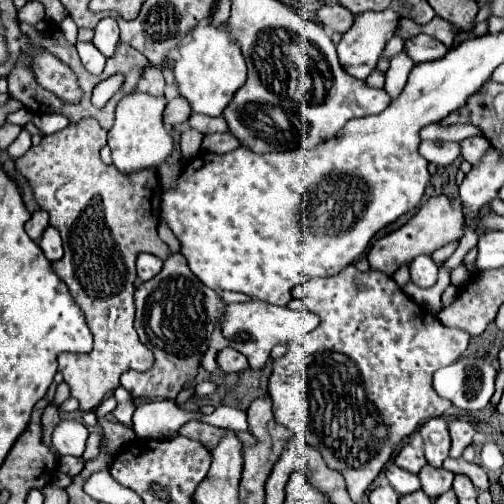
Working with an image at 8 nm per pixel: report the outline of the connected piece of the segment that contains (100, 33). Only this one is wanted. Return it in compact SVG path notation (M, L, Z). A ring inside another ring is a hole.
M102 18L94 30L94 38L92 38L94 46L108 58L114 54L116 44L120 42L120 32L118 32L118 24L114 18Z

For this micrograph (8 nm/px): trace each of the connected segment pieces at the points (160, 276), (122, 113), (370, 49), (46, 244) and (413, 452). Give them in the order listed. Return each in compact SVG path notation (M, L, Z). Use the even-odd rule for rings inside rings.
M180 252L170 256L152 280L138 284L134 300L136 332L140 340L152 348L156 362L148 372L124 372L120 384L132 398L176 398L184 384L196 378L200 358L210 344L214 328L220 324L224 302L216 290L206 288L190 268L186 268L186 258Z
M132 92L120 100L116 108L116 120L108 130L108 146L112 150L114 166L122 174L134 174L144 168L158 168L172 154L174 140L162 120L164 108L166 98L154 98L144 92Z
M386 8L382 12L362 12L356 16L352 28L342 36L338 44L338 58L342 68L354 76L354 78L368 78L370 72L376 68L376 62L386 46L386 42L392 38L392 34L398 28L398 14L392 8Z
M52 226L46 228L46 232L42 234L42 240L40 240L40 248L50 262L62 258L62 240L60 240L60 234L56 228L52 228Z
M406 444L406 446L396 454L394 462L396 462L400 468L404 468L404 470L408 470L408 472L414 472L414 474L418 474L418 472L420 472L420 468L422 468L422 466L426 466L424 450L422 450L422 448L414 448L412 444Z

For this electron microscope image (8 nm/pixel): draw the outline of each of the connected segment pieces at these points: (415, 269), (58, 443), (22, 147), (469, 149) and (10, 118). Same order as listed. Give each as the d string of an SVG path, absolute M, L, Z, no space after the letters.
M418 256L410 264L410 276L412 282L420 288L430 288L438 280L438 266L430 256Z
M62 420L52 432L54 448L64 456L82 456L84 442L88 438L88 428L78 420Z
M22 130L20 132L20 136L12 142L12 146L6 150L8 152L8 156L10 158L20 158L20 156L24 156L26 152L28 152L28 148L30 148L30 134L26 132L26 130Z
M484 136L466 138L460 142L460 146L462 146L462 158L468 160L472 166L476 166L486 156L486 152L492 148Z
M21 108L20 110L9 114L6 118L6 122L23 127L27 123L31 122L33 116L33 112L30 112L27 108Z

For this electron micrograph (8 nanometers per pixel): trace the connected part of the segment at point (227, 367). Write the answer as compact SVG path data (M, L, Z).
M226 346L224 350L220 350L218 354L218 366L224 370L224 372L242 372L248 368L248 360L246 356L242 356L238 350Z

